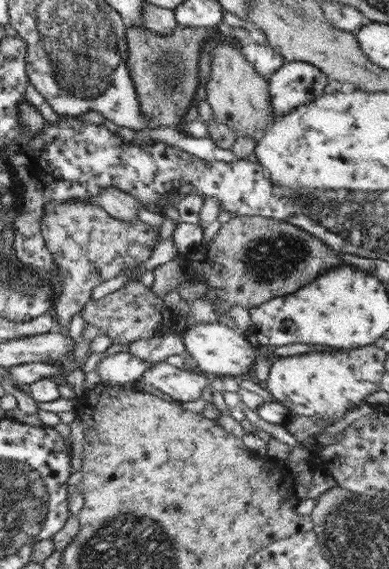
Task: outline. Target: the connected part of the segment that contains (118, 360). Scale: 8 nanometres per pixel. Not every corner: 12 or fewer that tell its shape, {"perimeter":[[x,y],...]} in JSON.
{"perimeter":[[123,352],[103,360],[105,375],[119,385],[135,381],[155,363]]}

